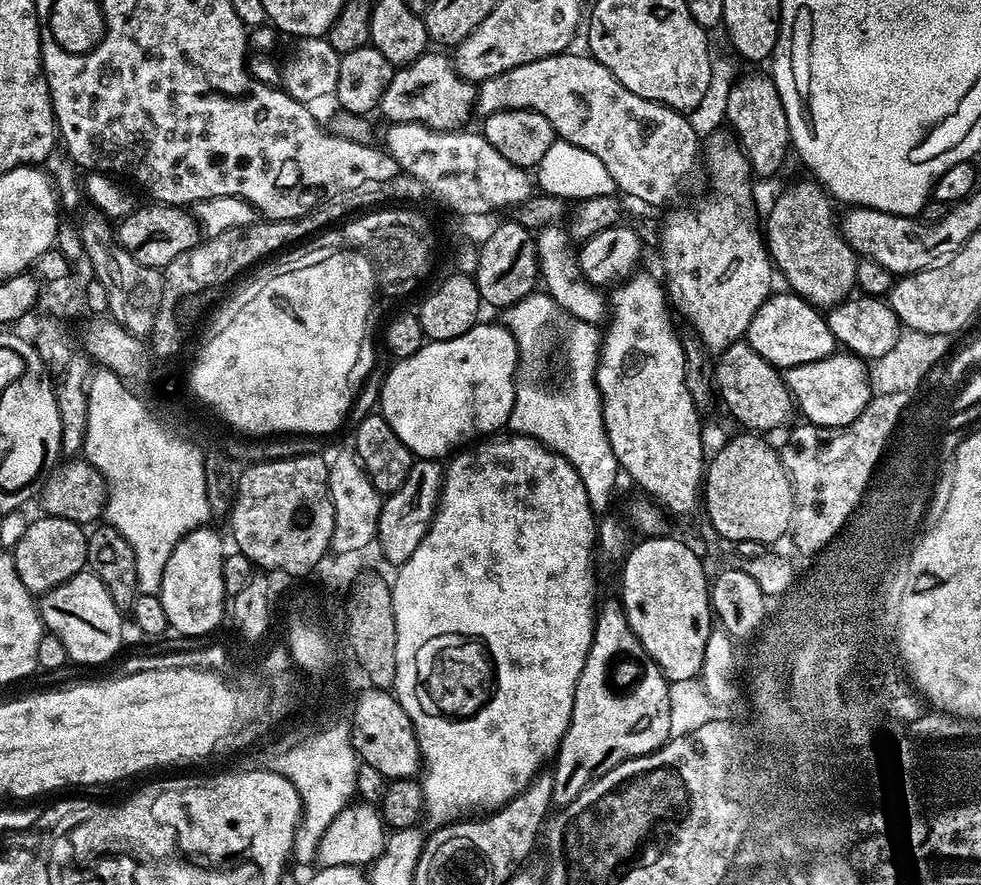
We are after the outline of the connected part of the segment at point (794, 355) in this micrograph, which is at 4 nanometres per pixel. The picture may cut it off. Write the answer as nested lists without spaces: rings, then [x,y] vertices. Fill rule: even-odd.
[[[791,290],[783,291],[777,291],[766,302],[762,302],[758,314],[754,314],[748,327],[746,343],[759,356],[766,358],[766,362],[781,370],[831,356],[837,351],[838,343],[821,309],[809,304]]]

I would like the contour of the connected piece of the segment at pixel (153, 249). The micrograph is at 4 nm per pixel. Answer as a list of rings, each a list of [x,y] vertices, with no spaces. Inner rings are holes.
[[[147,203],[142,205],[141,208],[140,205],[133,207],[132,211],[119,221],[118,244],[126,250],[130,259],[140,262],[142,266],[163,270],[168,267],[170,262],[174,262],[174,258],[178,258],[178,254],[188,252],[195,244],[201,243],[202,233],[200,225],[197,224],[196,217],[191,211],[175,204]]]

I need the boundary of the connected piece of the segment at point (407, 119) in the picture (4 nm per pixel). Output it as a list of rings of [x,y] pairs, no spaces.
[[[436,50],[425,51],[414,63],[393,71],[386,94],[380,99],[379,115],[384,115],[386,121],[393,124],[418,123],[436,131],[463,129],[476,106],[477,85],[471,80],[463,80],[447,55],[439,56],[432,51]]]

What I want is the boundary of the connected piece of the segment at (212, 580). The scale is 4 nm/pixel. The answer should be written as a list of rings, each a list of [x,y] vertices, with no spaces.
[[[201,526],[188,532],[178,546],[174,546],[166,561],[166,570],[162,570],[162,586],[158,593],[173,633],[204,636],[214,631],[220,619],[226,616],[226,593],[222,582],[225,555],[224,540],[212,526]]]

